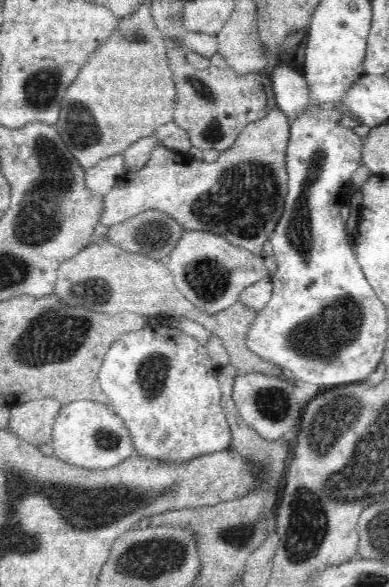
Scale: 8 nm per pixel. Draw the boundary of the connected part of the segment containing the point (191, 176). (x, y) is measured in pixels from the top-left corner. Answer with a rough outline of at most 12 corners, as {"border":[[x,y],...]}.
{"border":[[277,105],[217,161],[155,144],[99,223],[145,210],[263,257],[288,194]]}

